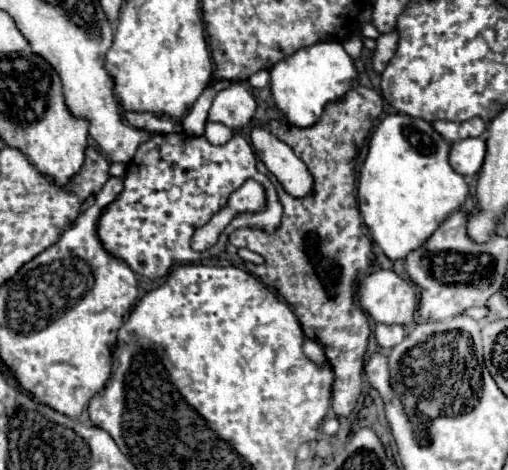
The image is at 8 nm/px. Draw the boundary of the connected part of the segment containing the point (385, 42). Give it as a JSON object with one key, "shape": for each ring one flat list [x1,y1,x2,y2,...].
{"shape":[[396,30,382,34,376,40,376,50,374,50,374,56,372,56,372,66,374,66,376,72,382,72,386,68,386,64,394,56,396,48,398,48,398,32]]}

